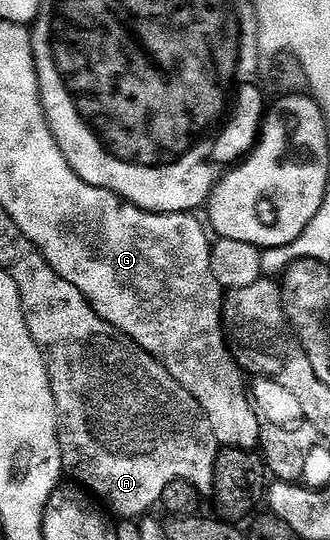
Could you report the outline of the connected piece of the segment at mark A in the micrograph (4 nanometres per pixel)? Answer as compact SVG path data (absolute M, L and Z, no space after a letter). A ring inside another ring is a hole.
M32 262L32 270L16 270L16 278L20 278L20 286L24 286L22 312L26 320L26 328L30 328L30 336L34 340L34 344L44 354L44 367L48 373L50 388L54 392L56 435L60 441L64 474L67 477L72 477L69 479L73 483L83 487L89 495L99 499L109 511L112 509L117 514L117 519L120 520L136 520L141 516L147 515L151 511L148 509L152 505L155 507L159 503L166 484L170 484L174 480L186 480L192 487L200 491L201 495L211 495L216 456L220 453L222 447L216 441L214 432L208 423L207 416L200 411L200 405L190 396L190 392L186 392L186 388L182 388L172 379L170 372L166 372L163 364L151 358L135 342L130 341L129 338L125 338L124 334L118 328L106 324L106 320L99 318L92 310L92 307L88 305L87 300L82 296L82 292L78 292L78 288L66 284L66 280L62 280L62 276L58 276L48 266L40 266L40 262Z

